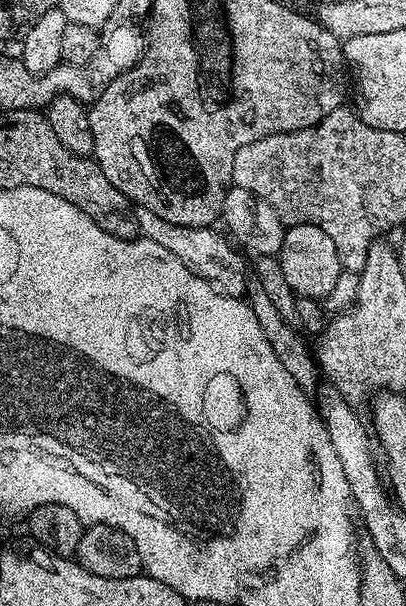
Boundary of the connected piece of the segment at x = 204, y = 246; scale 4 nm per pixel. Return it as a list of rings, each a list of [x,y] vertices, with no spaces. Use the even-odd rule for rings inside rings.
[[[136,207],[134,211],[140,233],[146,239],[157,242],[157,246],[165,246],[165,250],[169,250],[188,270],[197,274],[197,278],[201,278],[209,286],[213,286],[226,296],[242,297],[248,291],[248,267],[246,270],[242,260],[235,254],[236,249],[233,247],[232,241],[222,231],[214,232],[216,229],[211,226],[186,228],[180,224],[170,224],[157,218],[157,214],[140,207]],[[243,291],[245,292],[243,293]]]

